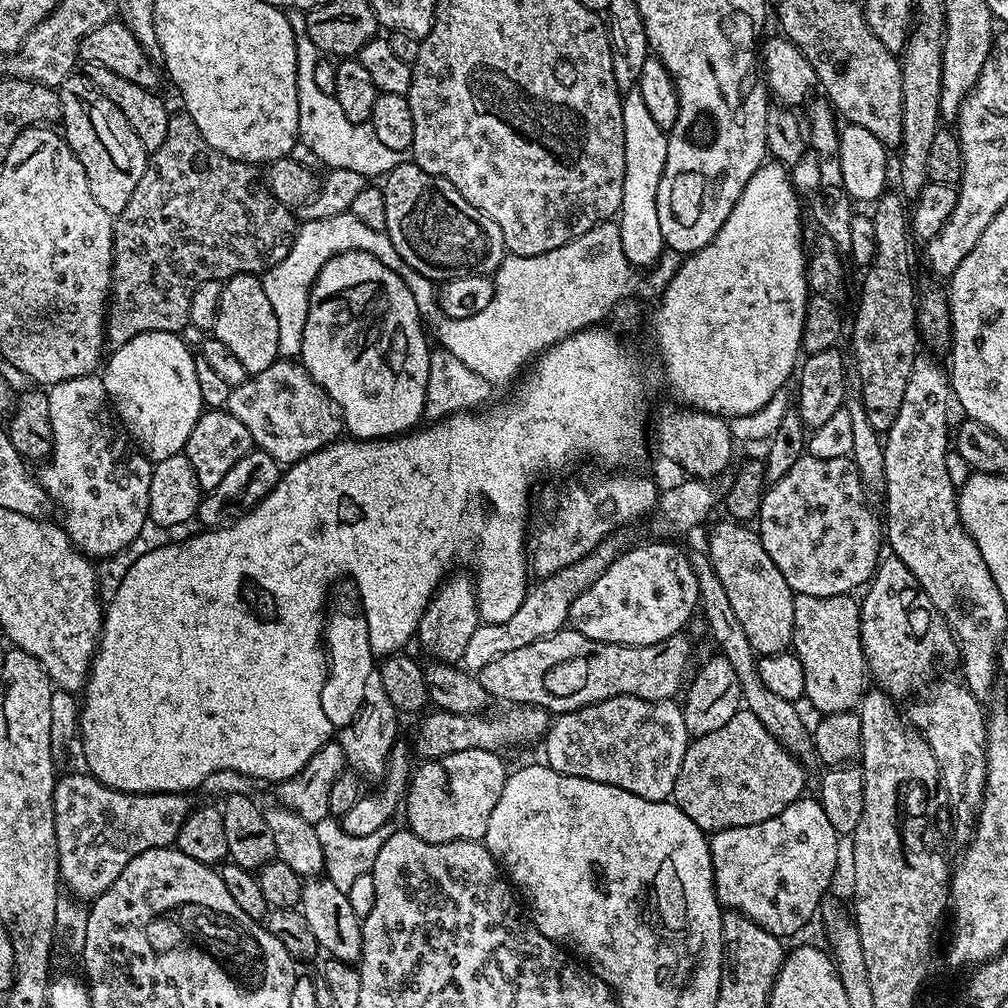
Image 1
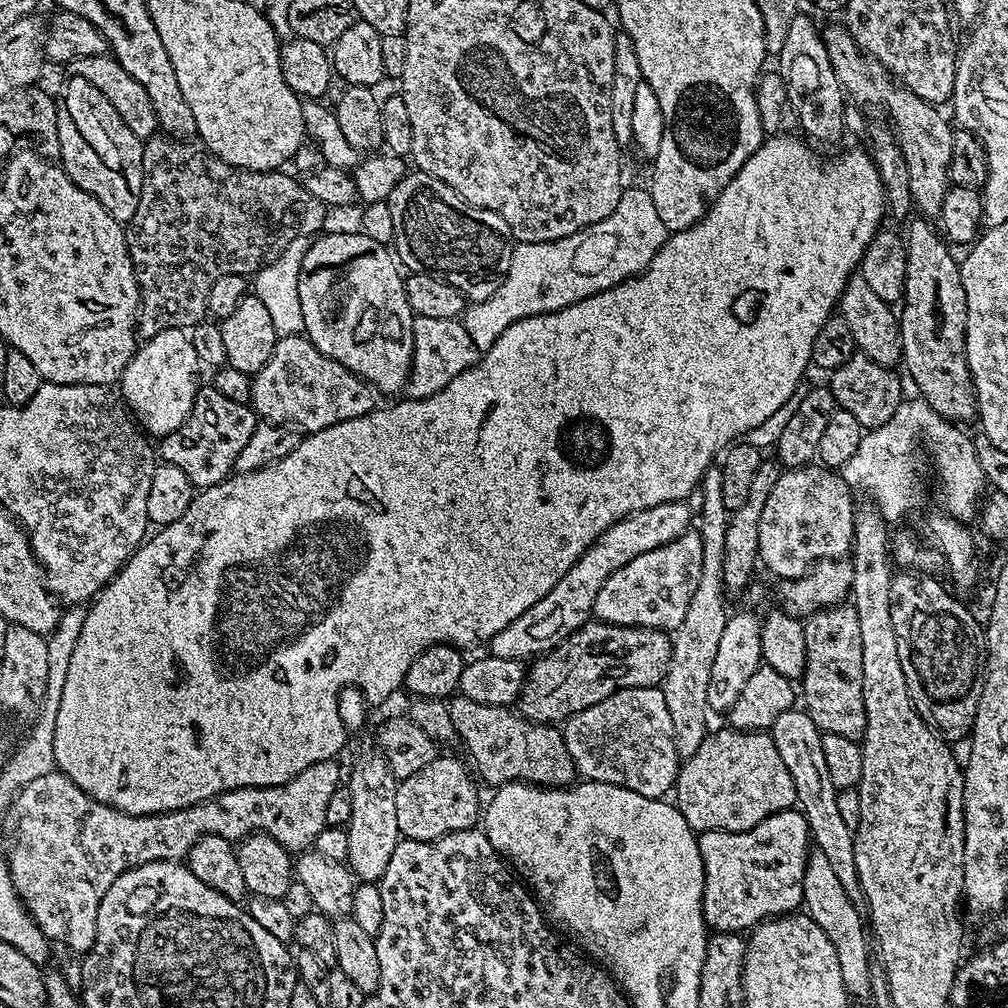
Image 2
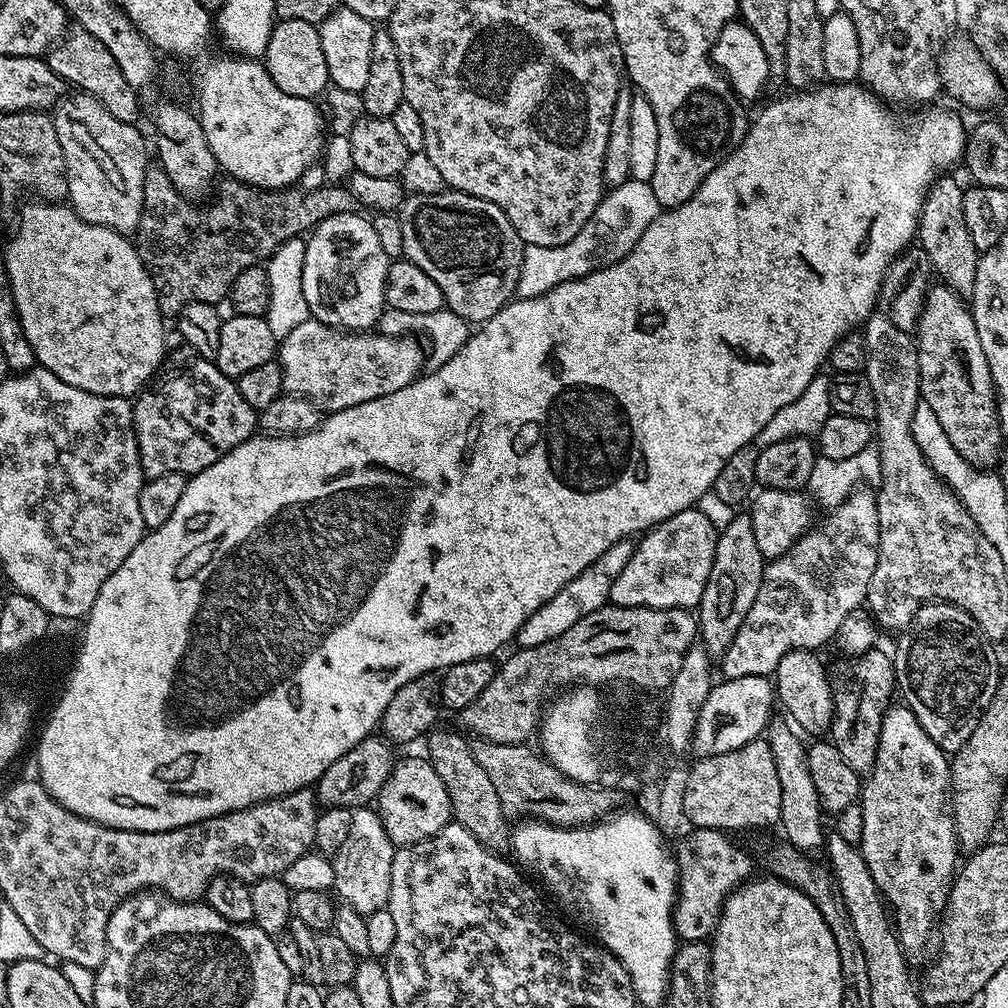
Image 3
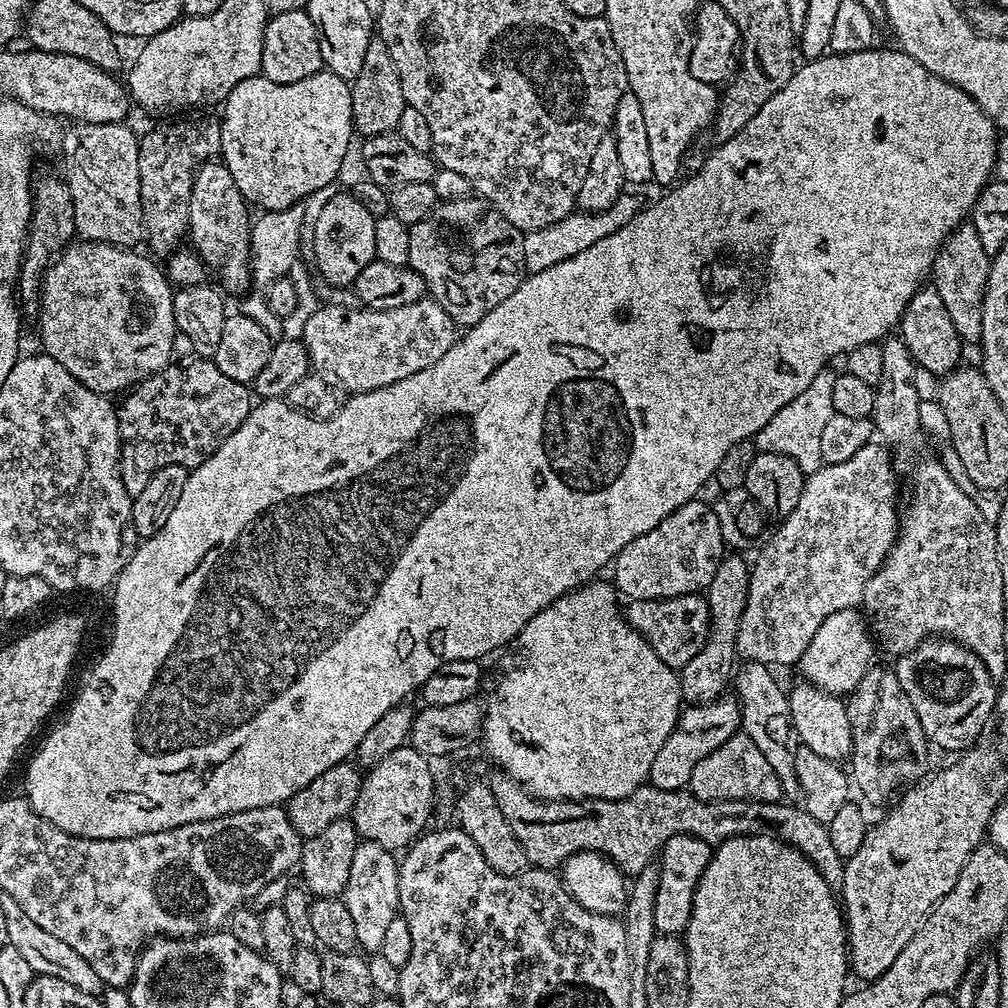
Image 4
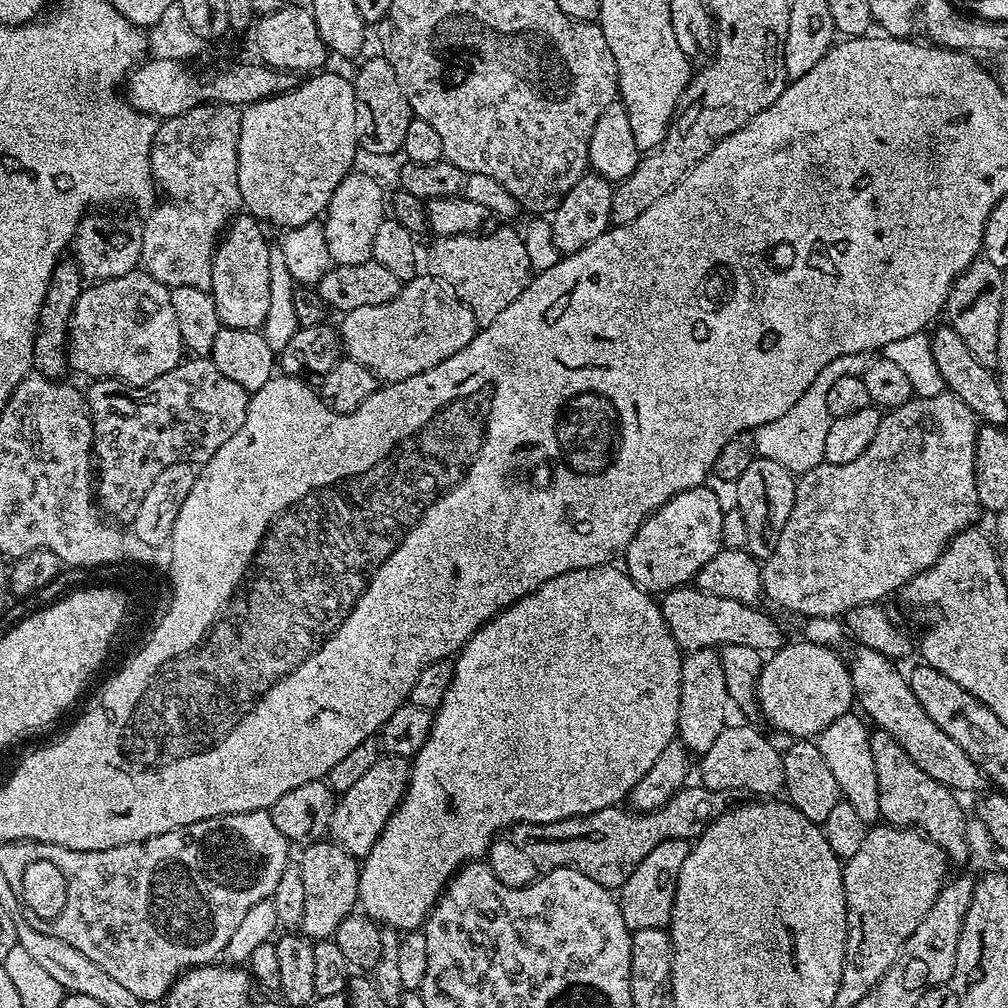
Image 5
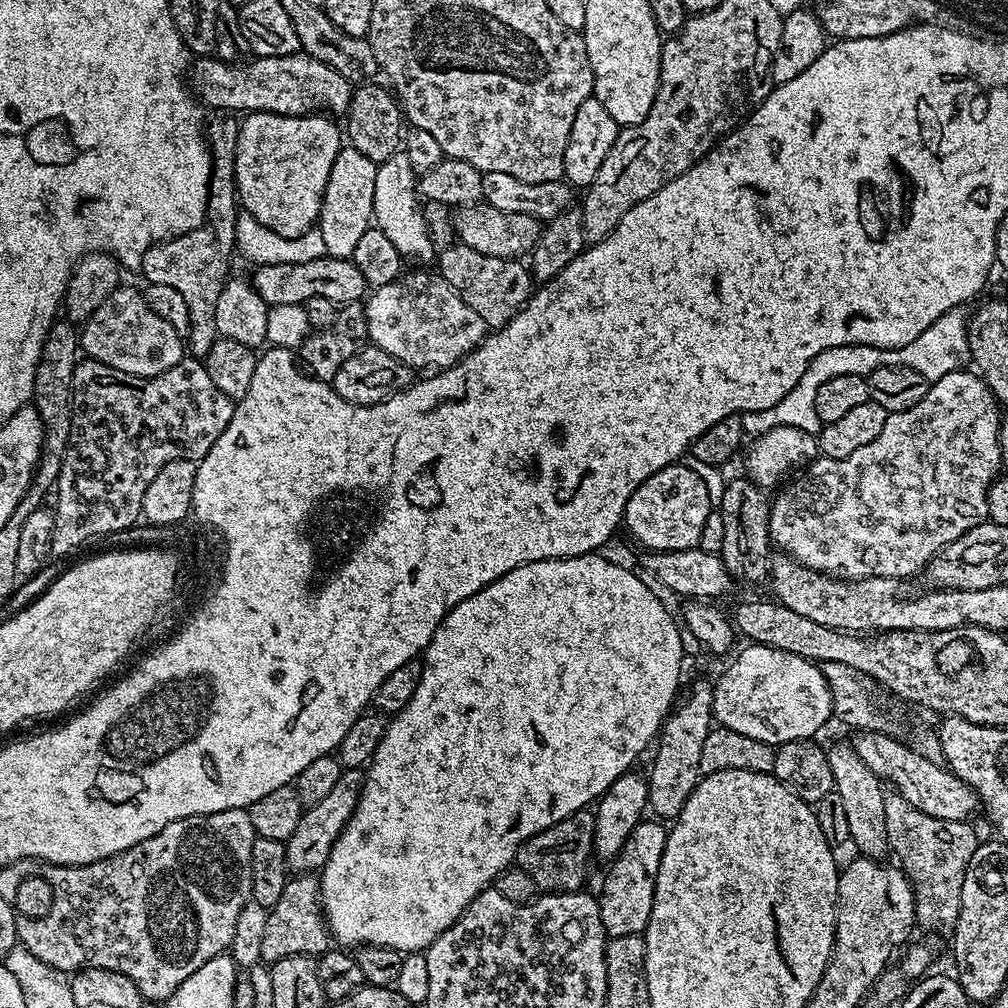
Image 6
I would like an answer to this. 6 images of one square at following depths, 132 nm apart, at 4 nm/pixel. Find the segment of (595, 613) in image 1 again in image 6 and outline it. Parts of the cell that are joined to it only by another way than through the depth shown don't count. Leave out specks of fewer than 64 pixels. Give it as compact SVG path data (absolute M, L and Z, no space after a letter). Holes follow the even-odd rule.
M677 462L650 474L626 502L622 524L641 549L666 552L699 545L702 526L706 526L706 518L714 510L714 496L708 493L708 484L695 472L697 469L692 468Z

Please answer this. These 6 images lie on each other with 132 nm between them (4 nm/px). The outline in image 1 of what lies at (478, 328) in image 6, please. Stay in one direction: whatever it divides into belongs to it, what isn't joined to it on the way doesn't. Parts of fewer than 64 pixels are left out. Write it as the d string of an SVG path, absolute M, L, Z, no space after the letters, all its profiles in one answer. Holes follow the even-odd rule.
M292 358L277 359L266 370L255 373L236 388L231 388L225 409L246 426L253 443L270 453L281 466L294 465L318 449L327 448L342 432L342 421L336 405L324 388L314 382L314 378L304 369L303 363Z

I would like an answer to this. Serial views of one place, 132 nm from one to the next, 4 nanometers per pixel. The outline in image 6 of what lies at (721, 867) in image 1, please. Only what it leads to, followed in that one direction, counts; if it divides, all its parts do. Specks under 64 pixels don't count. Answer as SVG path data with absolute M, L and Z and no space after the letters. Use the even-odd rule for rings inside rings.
M645 818L638 826L634 826L634 834L630 834L630 838L626 838L626 846L622 846L616 859L607 865L608 877L605 878L600 892L598 891L598 899L602 924L608 931L609 937L625 936L626 934L639 936L650 922L650 910L654 906L654 886L658 882L658 866L662 866L662 852L666 850L667 837L668 828L659 819Z

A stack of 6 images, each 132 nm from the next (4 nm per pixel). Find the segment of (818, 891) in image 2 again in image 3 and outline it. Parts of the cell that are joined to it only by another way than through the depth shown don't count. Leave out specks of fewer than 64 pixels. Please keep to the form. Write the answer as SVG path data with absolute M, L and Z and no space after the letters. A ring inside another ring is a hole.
M776 718L769 724L766 739L770 746L770 754L774 754L774 764L778 766L778 780L782 782L782 814L778 821L784 827L783 839L802 852L816 854L826 844L824 819L826 813L820 806L818 790L814 790L814 778L810 778L808 753L805 741L796 737L797 729L787 719Z

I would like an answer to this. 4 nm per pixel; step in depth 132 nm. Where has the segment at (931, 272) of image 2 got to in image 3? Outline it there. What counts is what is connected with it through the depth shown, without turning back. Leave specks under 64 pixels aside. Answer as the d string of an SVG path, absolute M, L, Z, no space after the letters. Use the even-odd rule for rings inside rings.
M933 283L924 299L924 309L920 311L914 339L920 367L920 399L930 404L938 417L939 425L946 430L951 445L962 454L962 458L976 468L995 469L1005 451L1006 437L1000 429L1000 415L996 409L996 383L990 374L990 362L986 362L986 353L982 350L982 338L978 338L978 326L974 326L969 301L947 284Z

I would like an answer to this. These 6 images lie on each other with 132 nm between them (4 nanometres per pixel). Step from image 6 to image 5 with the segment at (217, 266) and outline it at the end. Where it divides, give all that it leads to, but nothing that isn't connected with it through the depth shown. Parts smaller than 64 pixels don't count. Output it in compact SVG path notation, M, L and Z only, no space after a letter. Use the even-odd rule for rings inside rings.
M199 104L186 114L161 119L149 148L148 161L157 189L172 196L161 204L153 203L144 229L139 229L140 264L155 280L167 284L169 289L178 286L194 286L205 290L212 287L212 253L218 237L236 213L241 211L238 190L238 134L241 109L235 104Z

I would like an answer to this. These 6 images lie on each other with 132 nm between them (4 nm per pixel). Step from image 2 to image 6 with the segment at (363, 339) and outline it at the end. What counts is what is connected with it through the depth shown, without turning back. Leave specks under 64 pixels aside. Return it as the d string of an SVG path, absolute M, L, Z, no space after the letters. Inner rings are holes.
M351 146L341 147L338 158L334 158L334 166L330 166L330 178L326 182L323 206L320 207L318 230L326 242L329 256L337 256L343 260L351 258L354 246L362 239L362 234L373 223L375 174L378 165L366 154Z

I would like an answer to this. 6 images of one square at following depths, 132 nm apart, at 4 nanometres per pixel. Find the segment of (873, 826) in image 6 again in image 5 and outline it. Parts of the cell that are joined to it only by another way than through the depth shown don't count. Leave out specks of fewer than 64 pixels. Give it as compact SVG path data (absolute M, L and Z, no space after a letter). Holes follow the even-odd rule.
M856 714L834 718L834 722L830 722L818 733L814 743L818 746L822 759L826 761L830 774L834 774L834 782L838 782L842 799L850 802L850 806L854 808L865 826L875 825L880 820L880 807L878 806L878 774L874 770L869 725Z

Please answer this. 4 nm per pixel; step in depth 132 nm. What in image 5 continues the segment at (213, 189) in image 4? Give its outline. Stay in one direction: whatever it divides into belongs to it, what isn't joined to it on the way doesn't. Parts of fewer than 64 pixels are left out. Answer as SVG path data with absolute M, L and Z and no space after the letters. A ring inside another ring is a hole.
M240 214L225 227L212 253L212 287L214 306L221 325L234 330L263 329L270 304L270 254L261 221L251 214Z

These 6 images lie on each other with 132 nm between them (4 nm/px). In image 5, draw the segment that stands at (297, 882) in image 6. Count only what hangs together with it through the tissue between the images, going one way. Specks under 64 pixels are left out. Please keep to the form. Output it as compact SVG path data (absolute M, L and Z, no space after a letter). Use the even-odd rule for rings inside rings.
M320 838L303 845L298 871L302 882L302 918L298 928L309 941L326 940L335 935L338 922L353 915L358 904L358 860L331 839Z

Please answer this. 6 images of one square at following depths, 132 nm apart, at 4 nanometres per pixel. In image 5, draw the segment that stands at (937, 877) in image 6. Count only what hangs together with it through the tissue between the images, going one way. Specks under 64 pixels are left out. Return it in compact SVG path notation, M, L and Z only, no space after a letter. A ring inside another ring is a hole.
M879 730L871 733L872 753L874 754L874 770L878 774L878 806L880 820L886 824L895 824L898 828L915 828L933 840L944 851L945 857L956 864L964 864L968 860L968 824L964 821L964 812L960 809L957 793L940 784L934 778L918 768L904 752L898 742L892 740L890 734Z

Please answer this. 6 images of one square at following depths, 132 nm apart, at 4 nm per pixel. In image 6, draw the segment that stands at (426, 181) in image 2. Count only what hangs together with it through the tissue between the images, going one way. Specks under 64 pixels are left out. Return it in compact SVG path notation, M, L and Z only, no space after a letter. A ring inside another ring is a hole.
M453 242L444 253L439 253L439 262L439 276L456 287L470 310L478 310L489 329L495 330L509 324L527 304L529 296L533 295L534 277L525 265L523 268L520 260L490 258L490 254L478 254L478 250L470 246Z

